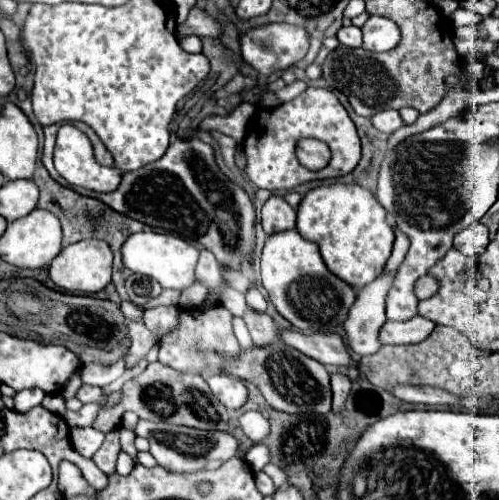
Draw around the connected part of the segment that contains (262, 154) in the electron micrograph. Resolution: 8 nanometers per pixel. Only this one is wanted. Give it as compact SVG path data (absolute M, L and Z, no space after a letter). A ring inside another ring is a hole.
M308 88L294 100L283 103L275 109L261 109L253 116L253 124L255 130L251 138L245 138L241 146L247 156L245 174L257 188L265 188L271 192L291 190L311 180L339 178L349 174L361 160L361 144L355 124L337 96L328 89ZM301 138L315 138L329 146L331 160L325 168L311 172L305 166L301 166L301 162L295 156L295 148Z

